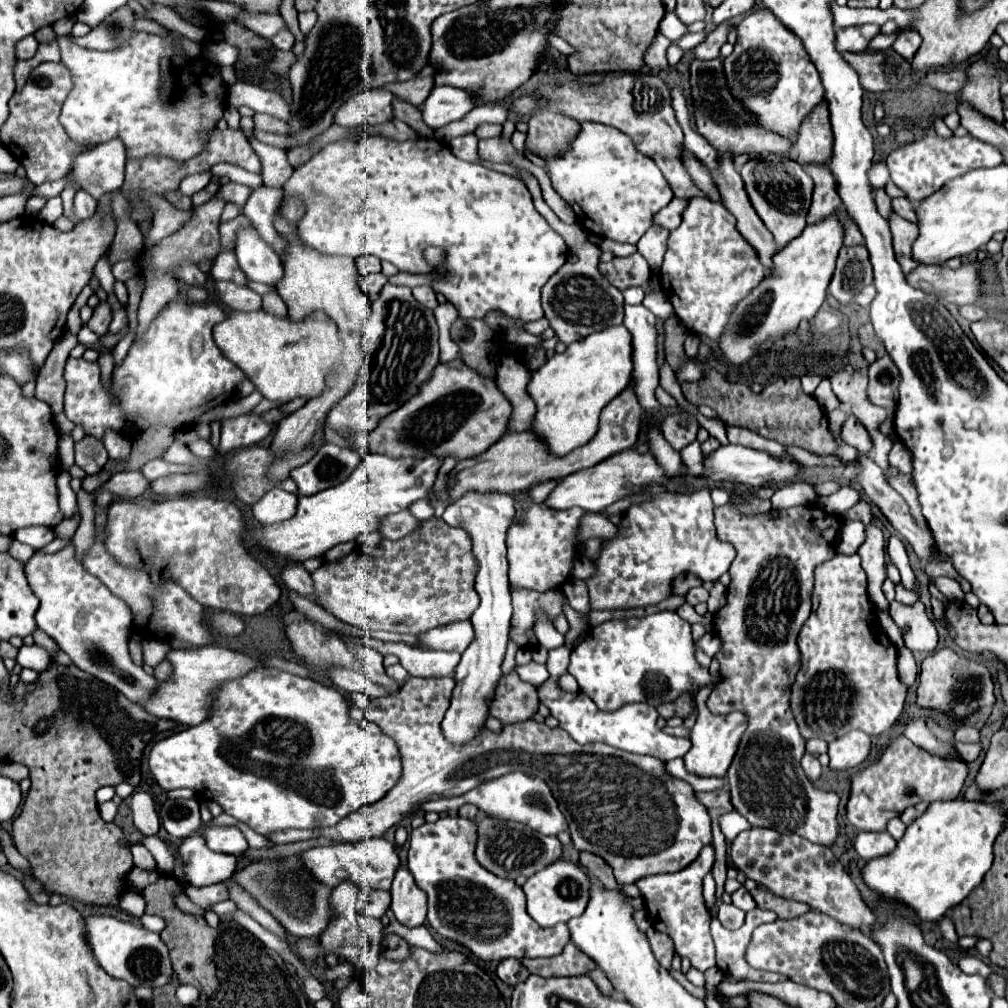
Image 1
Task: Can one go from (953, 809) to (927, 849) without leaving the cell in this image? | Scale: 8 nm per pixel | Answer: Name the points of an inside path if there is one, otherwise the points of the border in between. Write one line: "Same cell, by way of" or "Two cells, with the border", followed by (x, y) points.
Same cell, by way of (931, 831)

